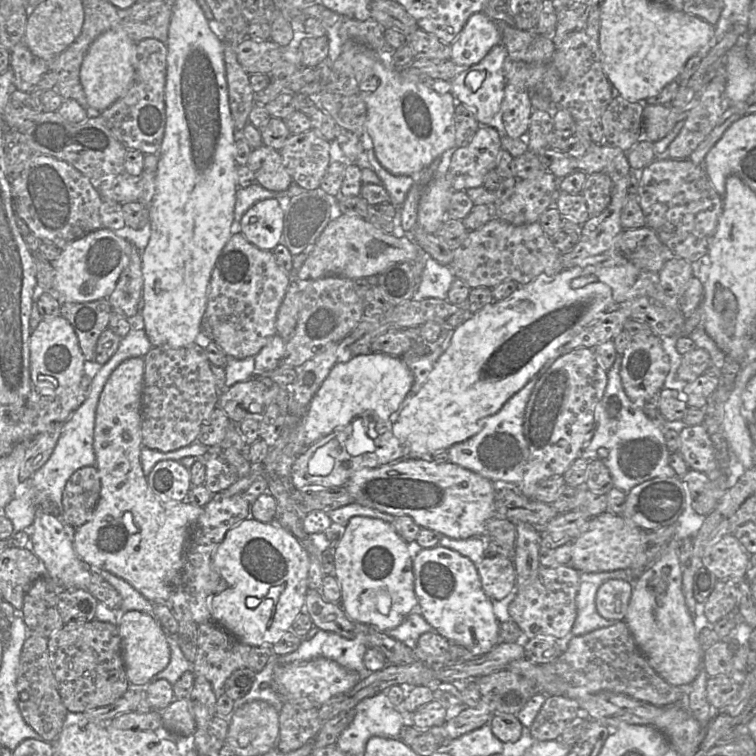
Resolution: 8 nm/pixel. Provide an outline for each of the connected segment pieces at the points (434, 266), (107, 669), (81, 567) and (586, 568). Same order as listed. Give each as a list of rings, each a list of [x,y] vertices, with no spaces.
[[[428,257],[413,298],[418,300],[426,298],[448,300],[448,291],[454,279],[455,277],[448,266]]]
[[[96,618],[90,622],[71,621],[48,637],[50,665],[56,678],[61,700],[69,713],[86,713],[107,706],[122,697],[129,689],[122,656],[118,626]]]
[[[39,505],[35,509],[35,517],[29,530],[30,548],[44,564],[48,575],[57,584],[67,589],[81,588],[88,591],[91,582],[91,568],[76,554],[73,544],[74,529],[63,520],[44,512]]]
[[[606,511],[592,518],[589,528],[573,542],[570,565],[580,573],[630,569],[635,558],[646,549],[646,533],[631,525],[623,515],[615,515]]]

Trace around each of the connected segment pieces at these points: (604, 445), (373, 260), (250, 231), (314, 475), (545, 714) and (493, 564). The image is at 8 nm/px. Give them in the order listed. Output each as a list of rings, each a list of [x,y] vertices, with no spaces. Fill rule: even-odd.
[[[616,354],[612,367],[607,371],[607,386],[604,395],[596,409],[595,426],[590,440],[583,448],[580,457],[588,462],[602,461],[608,468],[614,487],[626,494],[636,485],[658,476],[676,475],[669,464],[669,451],[666,446],[664,434],[645,415],[641,406],[637,405],[626,395],[620,376],[621,356]]]
[[[346,214],[330,220],[316,240],[307,259],[297,272],[297,279],[315,280],[328,276],[341,276],[351,280],[379,275],[394,263],[413,264],[417,245],[410,236],[396,237],[375,228],[369,222]]]
[[[276,198],[263,199],[241,218],[243,236],[262,250],[273,251],[283,238],[284,213]]]
[[[362,415],[336,433],[312,443],[297,457],[292,466],[291,482],[295,488],[307,491],[342,486],[357,470],[375,468],[404,459],[406,449],[393,436],[390,420],[384,421],[377,417],[372,419],[375,419],[378,434],[374,439],[367,435],[368,419]]]
[[[548,696],[530,727],[531,736],[538,741],[556,740],[577,717],[588,718],[576,701],[562,696]]]
[[[502,555],[487,556],[477,564],[482,589],[491,601],[505,598],[513,590],[516,570],[513,561]]]

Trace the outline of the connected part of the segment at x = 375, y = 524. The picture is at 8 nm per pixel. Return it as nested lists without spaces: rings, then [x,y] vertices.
[[[354,516],[349,520],[335,548],[335,577],[342,593],[340,605],[347,616],[356,622],[372,625],[381,632],[387,633],[398,627],[410,613],[418,610],[413,560],[408,544],[389,523],[381,519]]]

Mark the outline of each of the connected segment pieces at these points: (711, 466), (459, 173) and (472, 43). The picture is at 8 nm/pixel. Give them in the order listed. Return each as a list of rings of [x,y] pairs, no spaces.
[[[704,424],[684,426],[679,433],[680,454],[689,469],[704,473],[711,480],[719,477],[712,440]]]
[[[480,125],[467,146],[456,147],[452,152],[449,165],[452,190],[466,191],[483,186],[485,175],[496,169],[501,150],[497,130]]]
[[[485,12],[475,13],[450,45],[450,59],[458,67],[466,69],[478,64],[500,42],[502,34],[497,23]]]

